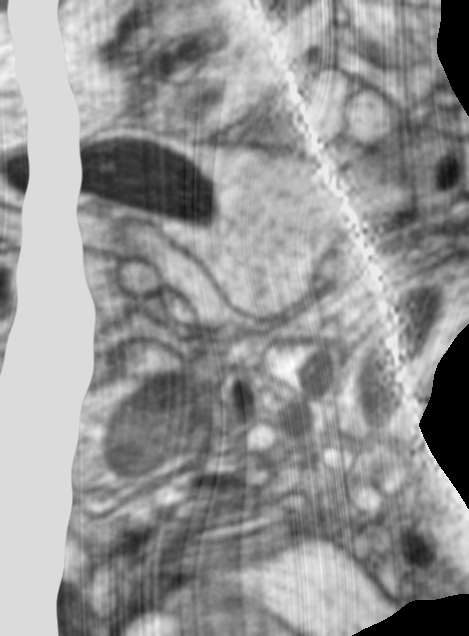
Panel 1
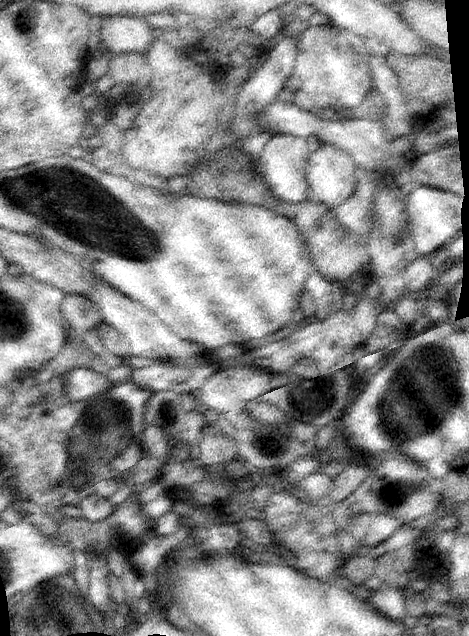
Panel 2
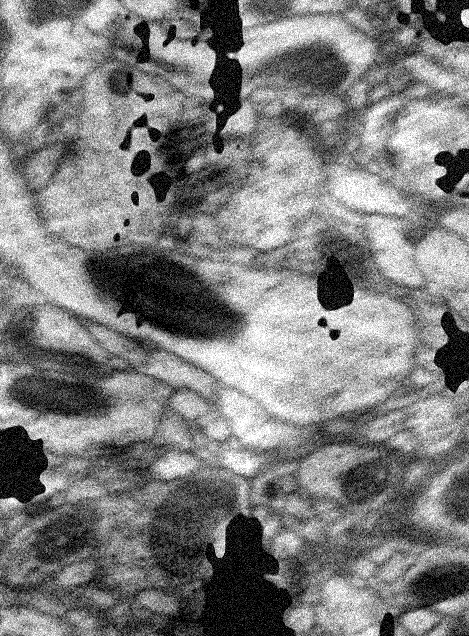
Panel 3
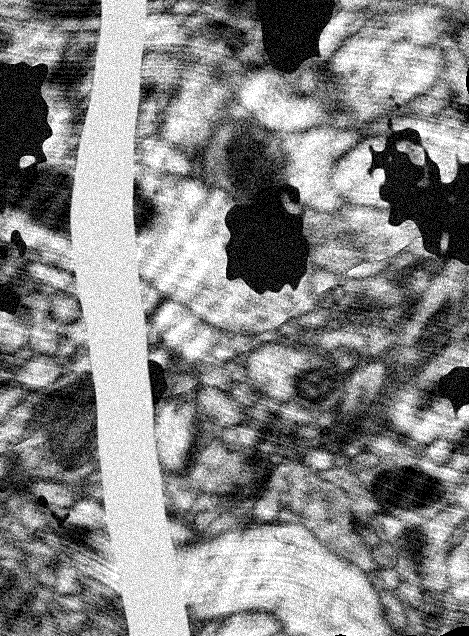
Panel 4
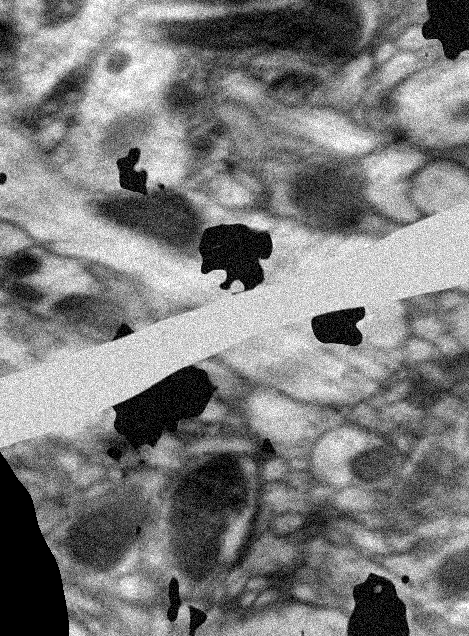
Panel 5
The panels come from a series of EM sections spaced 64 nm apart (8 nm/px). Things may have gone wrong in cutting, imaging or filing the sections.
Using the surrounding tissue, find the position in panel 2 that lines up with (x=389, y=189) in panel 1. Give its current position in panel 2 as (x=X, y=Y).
(x=352, y=247)

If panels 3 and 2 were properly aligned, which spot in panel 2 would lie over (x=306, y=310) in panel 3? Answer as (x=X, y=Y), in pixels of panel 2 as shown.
(x=209, y=236)

